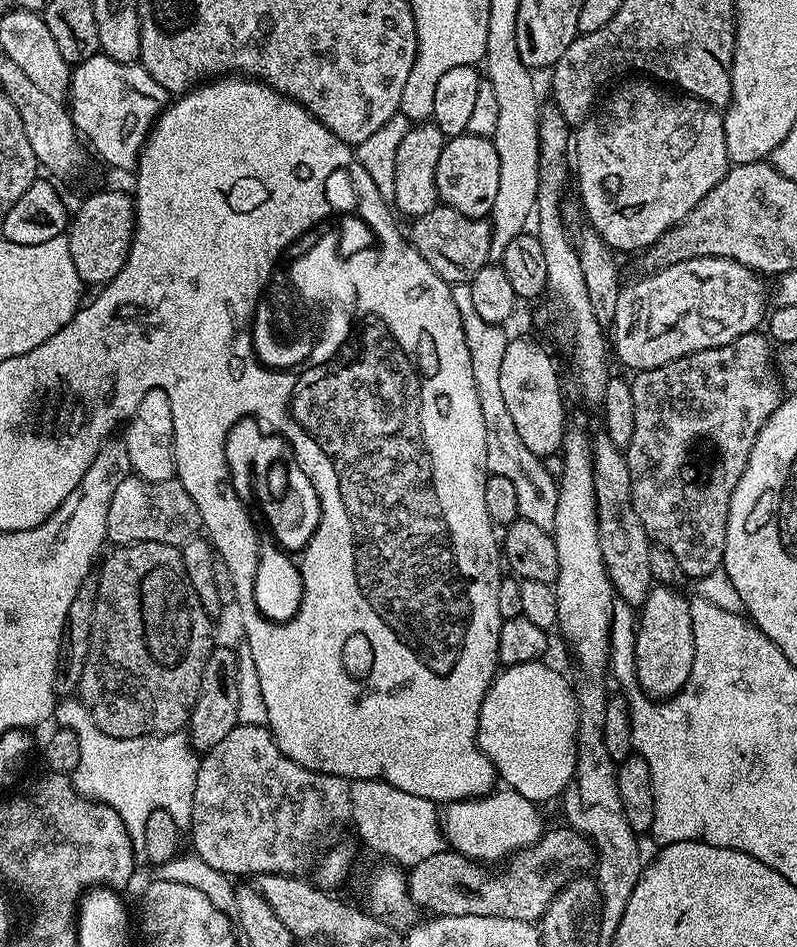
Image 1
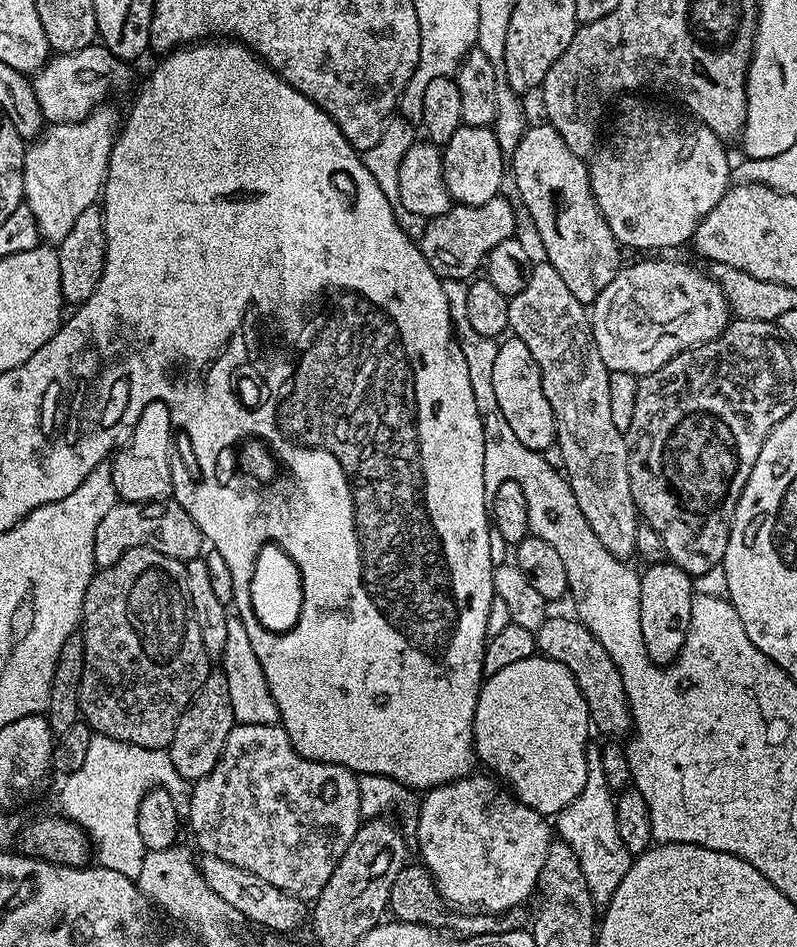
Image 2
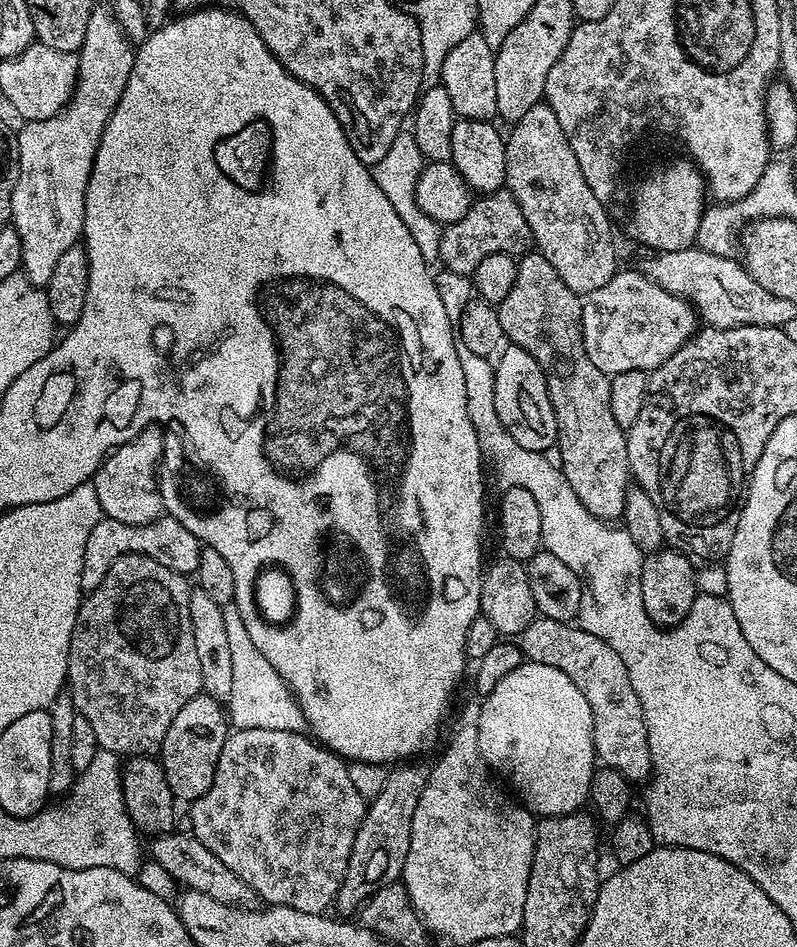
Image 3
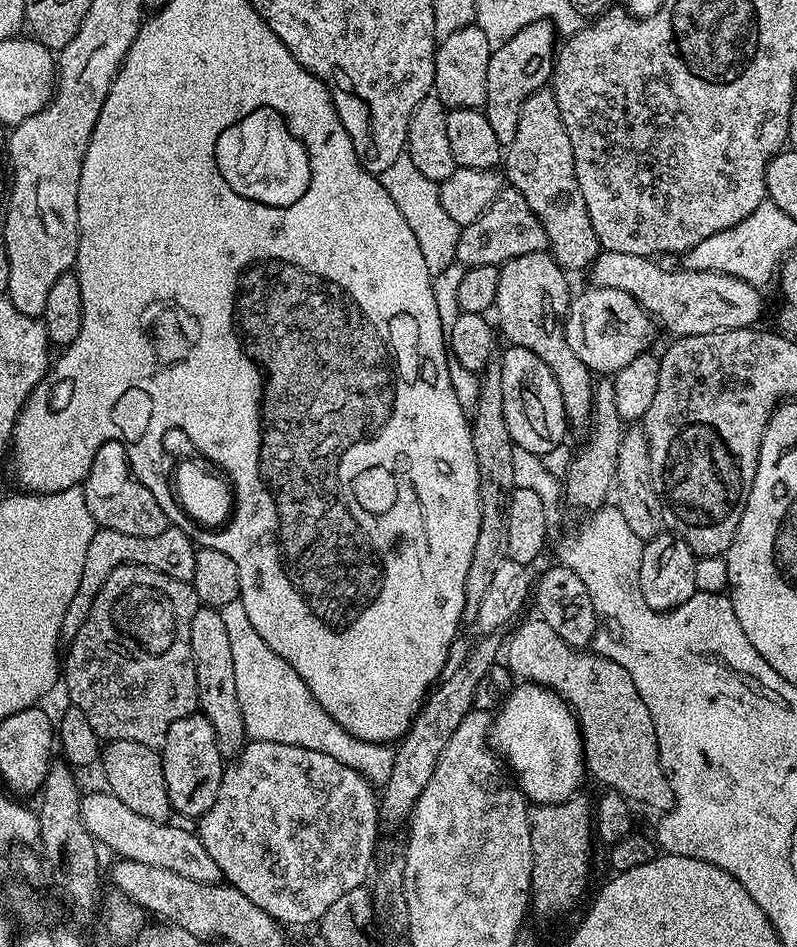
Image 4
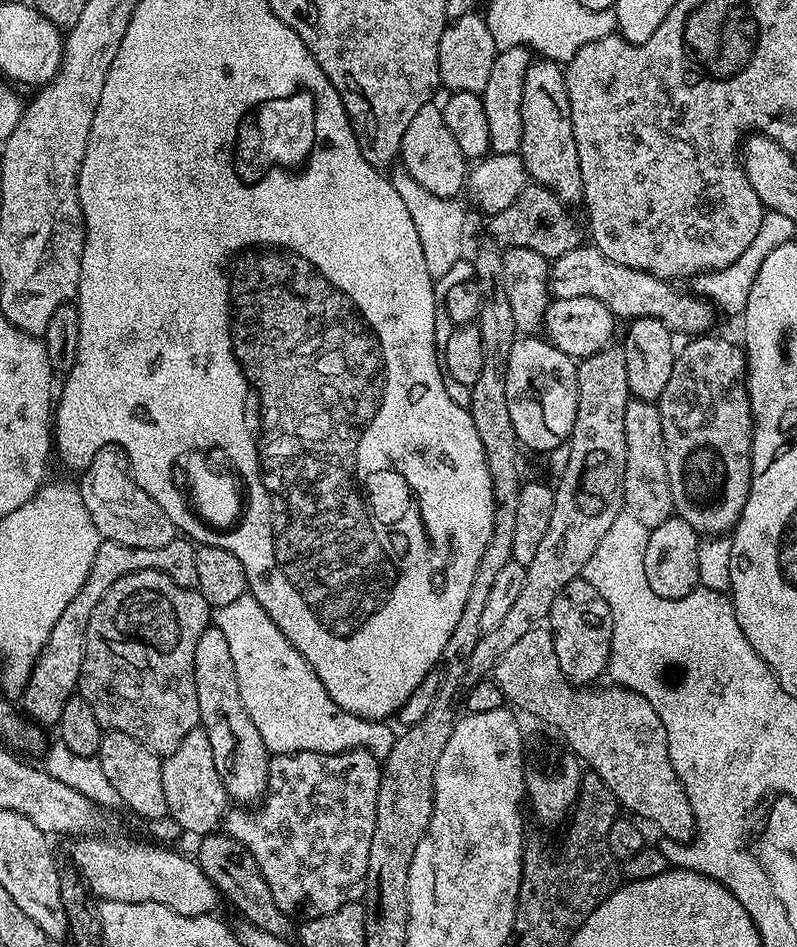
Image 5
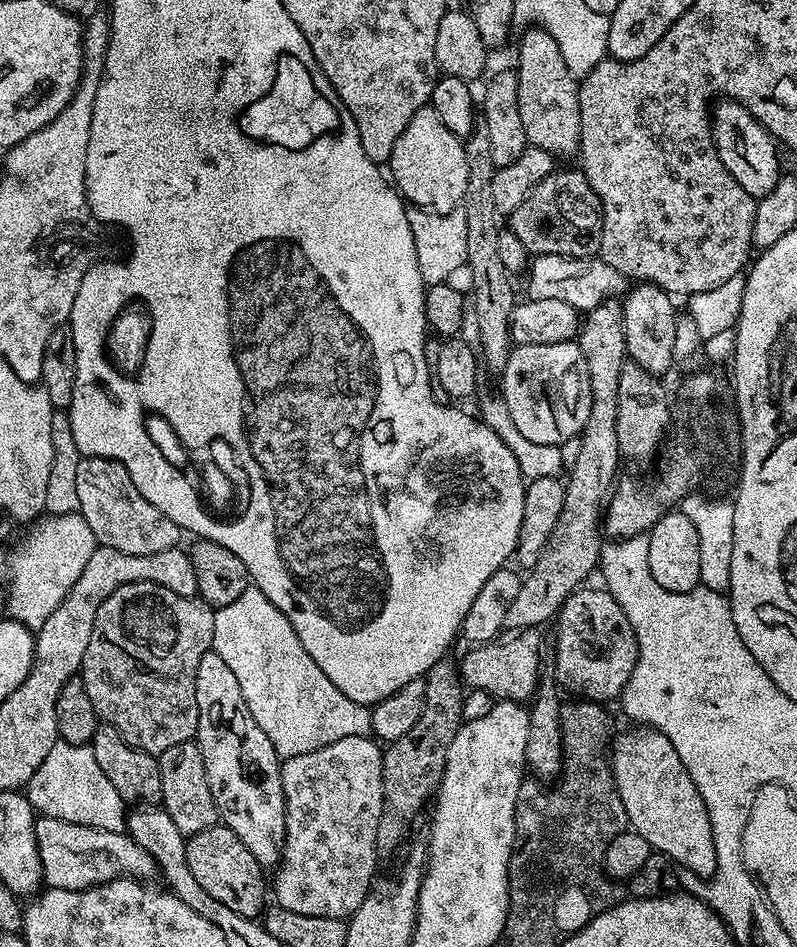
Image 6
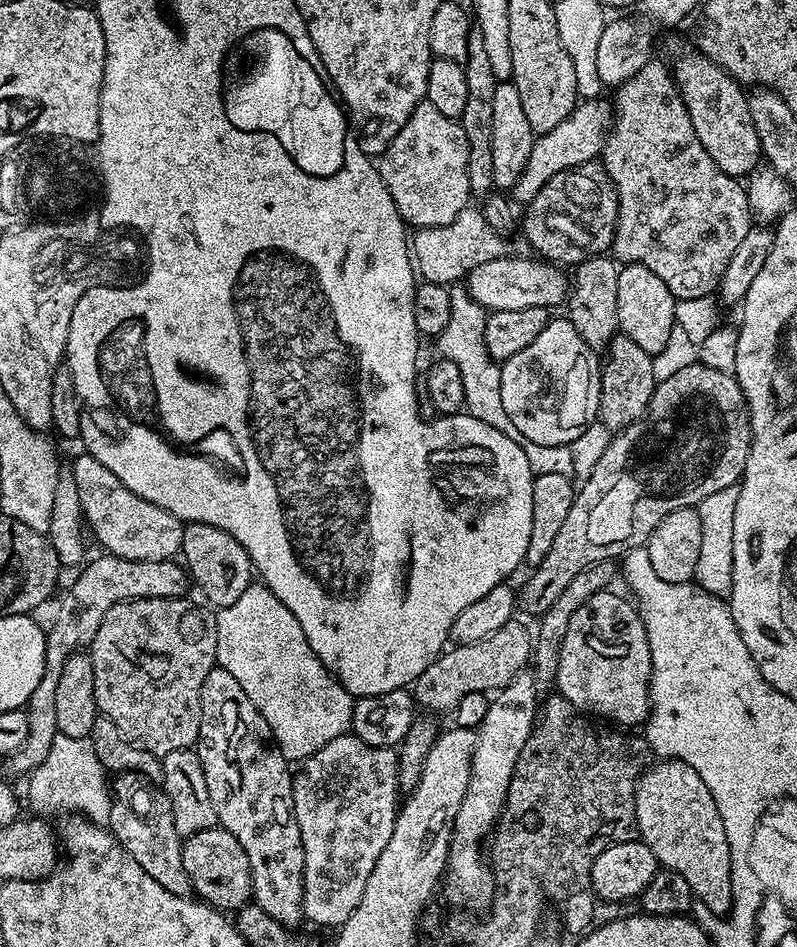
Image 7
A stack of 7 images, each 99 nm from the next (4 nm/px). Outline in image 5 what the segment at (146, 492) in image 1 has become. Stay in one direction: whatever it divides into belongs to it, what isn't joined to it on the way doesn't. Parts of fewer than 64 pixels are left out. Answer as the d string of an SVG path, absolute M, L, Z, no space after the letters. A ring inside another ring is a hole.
M187 538L171 540L168 545L158 546L154 550L122 546L118 542L101 539L98 554L94 554L94 566L90 566L90 574L86 574L82 590L74 594L74 599L66 606L66 610L62 610L58 622L54 622L54 630L50 630L50 638L46 638L46 646L42 646L32 667L32 673L22 693L23 715L40 726L59 725L62 706L66 706L68 699L78 692L82 658L86 658L86 626L90 626L90 614L94 614L94 606L102 602L102 594L106 594L106 590L110 590L110 586L114 586L118 578L142 570L154 570L169 576L178 586L195 588L198 582L196 550L197 545Z

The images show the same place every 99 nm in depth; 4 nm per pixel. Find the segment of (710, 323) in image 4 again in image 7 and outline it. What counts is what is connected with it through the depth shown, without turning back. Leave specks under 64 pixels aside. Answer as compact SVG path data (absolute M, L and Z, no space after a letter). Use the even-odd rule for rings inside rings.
M505 254L490 262L482 262L466 277L468 292L486 310L530 310L531 308L555 309L555 304L563 305L570 291L570 280L563 276L561 269L540 258L527 260L524 256Z

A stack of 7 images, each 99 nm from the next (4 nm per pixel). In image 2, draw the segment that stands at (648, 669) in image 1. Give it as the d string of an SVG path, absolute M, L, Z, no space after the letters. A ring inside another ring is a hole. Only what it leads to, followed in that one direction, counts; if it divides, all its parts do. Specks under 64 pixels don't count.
M649 564L640 572L640 625L646 654L656 664L670 664L682 650L690 630L694 580L677 564Z

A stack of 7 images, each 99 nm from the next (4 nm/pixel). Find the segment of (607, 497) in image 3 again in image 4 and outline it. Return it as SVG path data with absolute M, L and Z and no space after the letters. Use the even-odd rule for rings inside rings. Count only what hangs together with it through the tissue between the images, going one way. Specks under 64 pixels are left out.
M546 250L510 259L499 269L498 294L494 305L494 313L500 319L499 335L503 339L505 336L509 345L538 354L538 358L550 366L554 378L558 378L562 406L569 421L573 425L587 425L592 418L594 373L588 369L586 362L582 362L582 358L578 358L578 354L574 354L574 350L570 350L570 342L566 342L564 319L568 317L572 293L565 269Z

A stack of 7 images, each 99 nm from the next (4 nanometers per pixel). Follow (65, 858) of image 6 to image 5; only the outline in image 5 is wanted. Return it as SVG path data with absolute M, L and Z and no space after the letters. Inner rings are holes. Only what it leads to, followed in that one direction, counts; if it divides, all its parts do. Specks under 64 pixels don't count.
M103 835L80 836L72 844L72 864L89 893L100 900L114 902L158 902L170 906L174 914L207 916L222 904L218 889L200 869L195 859L155 848L152 844L131 844L128 840L104 840Z

